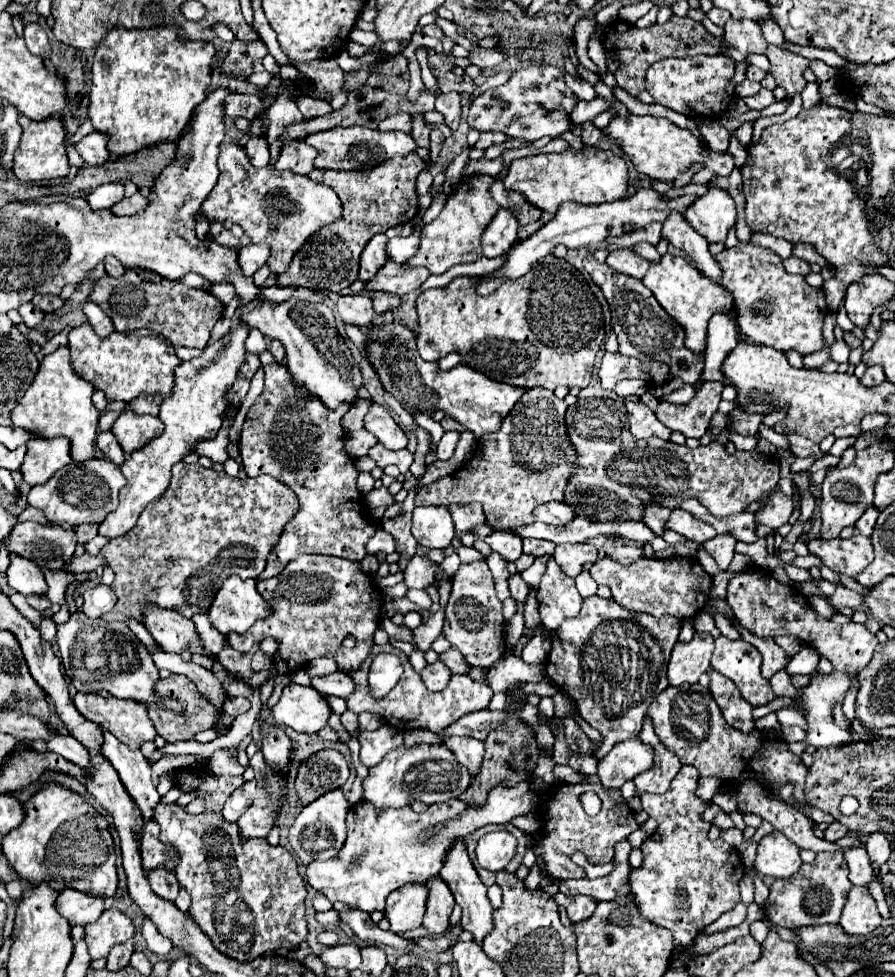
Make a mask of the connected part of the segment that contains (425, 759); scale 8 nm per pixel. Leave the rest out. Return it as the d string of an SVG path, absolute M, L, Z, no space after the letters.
M417 744L417 746L401 746L389 752L381 764L369 770L369 776L363 782L365 800L375 804L375 808L403 808L409 806L411 800L419 800L425 804L447 802L463 794L471 784L471 776L465 766L461 766L455 754L445 744Z

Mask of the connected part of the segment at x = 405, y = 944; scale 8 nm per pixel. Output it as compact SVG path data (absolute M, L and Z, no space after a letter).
M335 902L333 908L339 912L341 920L361 938L361 940L367 940L371 944L385 944L385 946L391 946L391 948L397 948L397 950L403 950L403 948L409 948L415 944L415 940L407 940L403 936L395 936L393 932L385 932L381 930L379 926L375 926L371 922L371 916L365 914L365 912L359 912L359 908L353 908L349 904L343 904L343 902Z

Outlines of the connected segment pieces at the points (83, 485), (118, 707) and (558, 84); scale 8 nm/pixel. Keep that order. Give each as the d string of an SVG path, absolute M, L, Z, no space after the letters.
M91 458L85 462L71 462L49 482L33 486L29 492L29 504L39 508L49 522L73 528L79 524L101 524L109 512L117 508L119 490L123 488L123 474L119 466L103 458Z
M77 692L73 698L73 704L77 710L91 722L97 722L103 730L111 732L115 738L119 738L123 744L127 744L131 750L139 750L141 742L153 740L157 736L151 720L147 718L147 710L143 704L135 700L119 700L111 696L109 692Z
M529 64L513 74L513 78L495 90L479 96L469 110L467 122L479 132L503 132L507 138L539 140L543 136L559 138L563 132L571 130L571 112L577 104L577 96L565 84L563 72L555 66Z

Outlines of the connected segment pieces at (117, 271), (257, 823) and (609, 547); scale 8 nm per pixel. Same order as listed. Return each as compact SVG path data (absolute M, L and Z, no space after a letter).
M107 256L107 258L103 260L103 264L105 264L107 274L111 274L111 276L123 276L123 264L121 264L117 258Z
M259 750L249 758L249 766L255 770L257 796L249 810L237 820L239 836L243 840L265 838L279 816L281 804L285 802L285 778L275 776L275 772L263 764Z
M619 536L619 538L609 538L603 548L605 548L605 554L607 554L613 562L619 562L619 564L623 564L623 566L633 564L633 562L641 556L641 550L643 550L641 542L635 542L635 540L623 538L623 536Z

